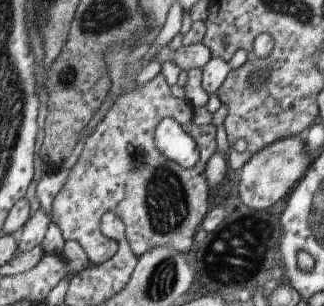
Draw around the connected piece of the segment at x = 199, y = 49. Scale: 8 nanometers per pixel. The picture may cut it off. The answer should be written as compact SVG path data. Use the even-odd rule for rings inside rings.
M195 43L189 46L181 46L175 52L171 52L169 47L163 47L156 55L154 61L162 63L166 60L173 61L178 69L188 73L193 69L202 69L210 60L211 53L203 43Z

